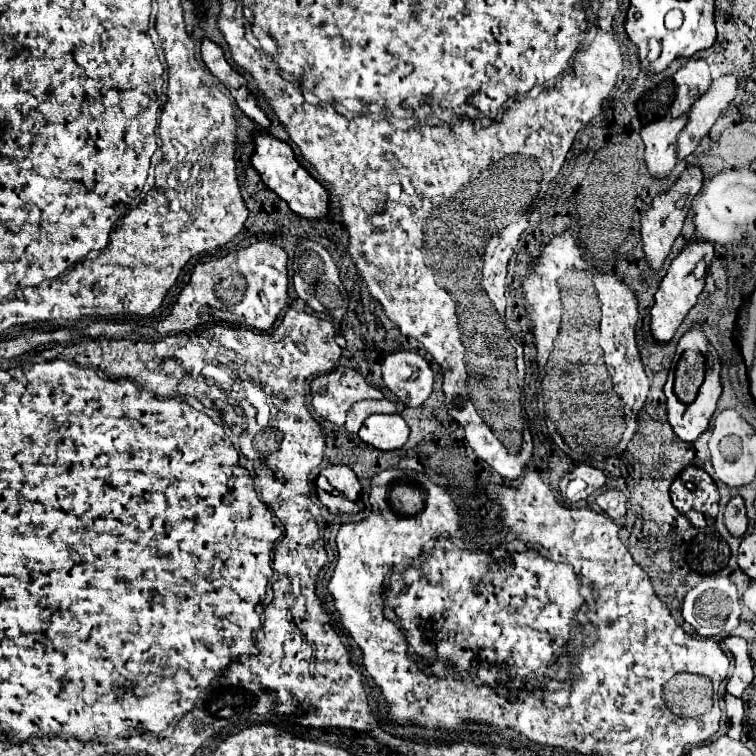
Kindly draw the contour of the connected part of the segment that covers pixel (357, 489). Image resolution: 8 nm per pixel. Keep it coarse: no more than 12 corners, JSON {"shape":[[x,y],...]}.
{"shape":[[327,466],[321,474],[345,498],[361,496],[349,466]]}

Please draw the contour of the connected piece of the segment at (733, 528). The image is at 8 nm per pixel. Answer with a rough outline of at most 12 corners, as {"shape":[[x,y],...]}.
{"shape":[[741,496],[729,500],[725,526],[731,536],[745,536],[747,514]]}

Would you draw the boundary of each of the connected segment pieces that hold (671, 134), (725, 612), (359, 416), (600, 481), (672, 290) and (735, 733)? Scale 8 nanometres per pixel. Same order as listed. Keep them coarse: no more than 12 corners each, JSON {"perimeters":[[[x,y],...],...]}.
{"perimeters":[[[687,116],[641,130],[645,166],[657,180],[675,168],[675,140]],[[727,576],[687,592],[681,616],[703,638],[737,628],[741,604]],[[361,400],[347,412],[345,428],[357,434],[371,414],[395,414],[391,400]],[[579,464],[559,482],[565,494],[567,482],[573,478],[585,480],[593,490],[605,486],[605,474],[593,466]],[[691,242],[671,262],[651,308],[651,334],[671,342],[705,284],[713,246]],[[725,694],[729,738],[739,740],[745,706],[741,698]]]}

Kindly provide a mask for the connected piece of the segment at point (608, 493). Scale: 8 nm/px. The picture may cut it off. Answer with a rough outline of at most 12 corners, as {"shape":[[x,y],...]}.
{"shape":[[603,490],[595,502],[613,520],[625,516],[625,494]]}

